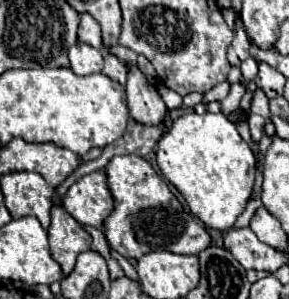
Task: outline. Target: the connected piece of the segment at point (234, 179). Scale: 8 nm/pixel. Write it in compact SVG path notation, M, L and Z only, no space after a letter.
M206 111L204 115L178 117L172 129L160 137L156 161L162 175L182 193L192 215L206 227L220 231L234 227L252 195L256 159L226 115Z

